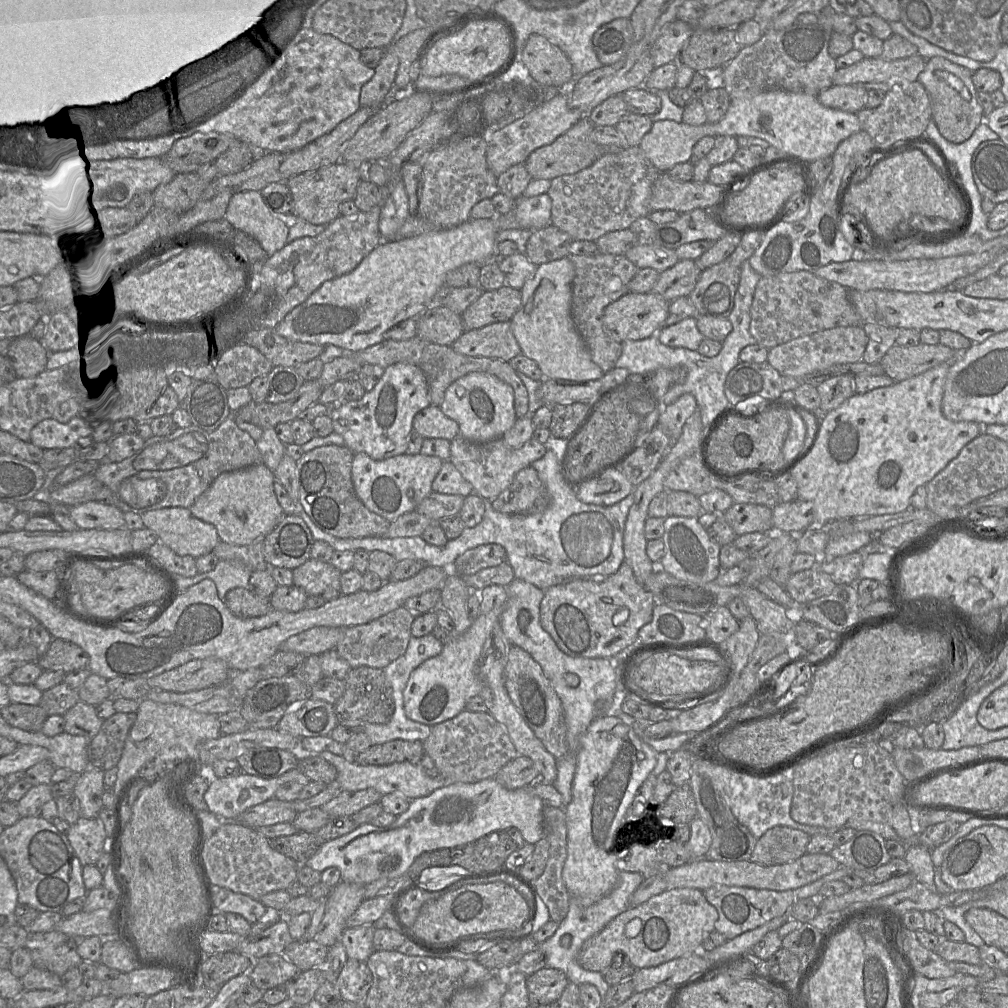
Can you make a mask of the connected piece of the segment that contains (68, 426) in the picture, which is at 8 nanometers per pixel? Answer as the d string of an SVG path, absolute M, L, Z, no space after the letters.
M79 413L67 423L54 418L42 420L30 433L30 442L41 449L71 448L75 442L90 434L90 421Z

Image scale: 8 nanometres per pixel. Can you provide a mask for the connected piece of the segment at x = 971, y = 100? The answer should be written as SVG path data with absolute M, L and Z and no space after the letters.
M934 56L926 61L924 70L917 79L926 89L932 110L932 120L935 121L940 134L949 142L960 144L968 140L975 129L981 124L987 124L987 117L977 99L977 90L972 81L972 71L966 67L955 64L943 57Z

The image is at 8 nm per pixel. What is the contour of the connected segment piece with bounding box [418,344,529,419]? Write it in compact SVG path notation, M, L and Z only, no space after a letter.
M427 344L423 350L418 366L425 375L430 403L433 406L440 407L444 400L447 388L457 379L469 373L484 372L497 377L512 387L517 419L527 416L529 412L529 397L527 389L510 362L487 357L466 356L458 354L451 348L451 346Z

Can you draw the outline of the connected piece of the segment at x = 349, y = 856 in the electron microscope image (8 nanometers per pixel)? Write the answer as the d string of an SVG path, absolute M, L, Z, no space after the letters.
M495 778L474 783L447 783L428 796L410 800L408 809L389 826L377 827L366 823L358 825L346 835L324 842L306 865L321 873L329 867L336 867L340 870L342 881L364 885L379 879L398 878L408 871L413 861L423 852L465 845L493 832L515 828L522 834L525 844L535 845L544 837L543 810L544 804L532 786L510 790Z

